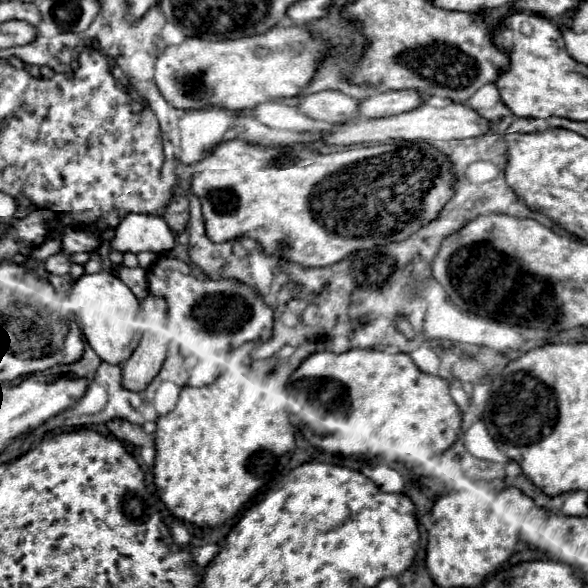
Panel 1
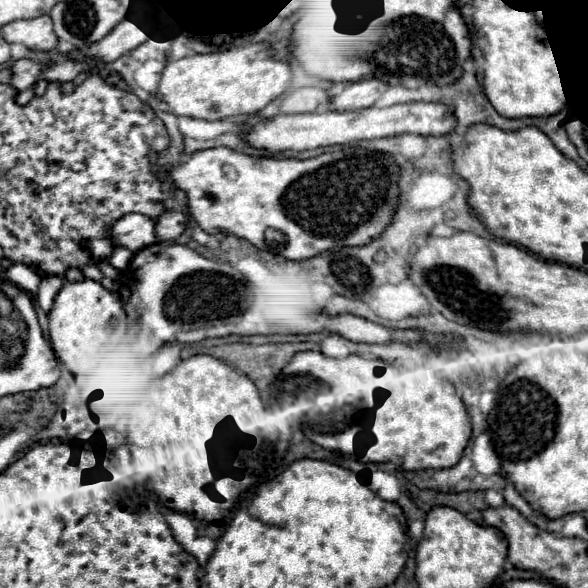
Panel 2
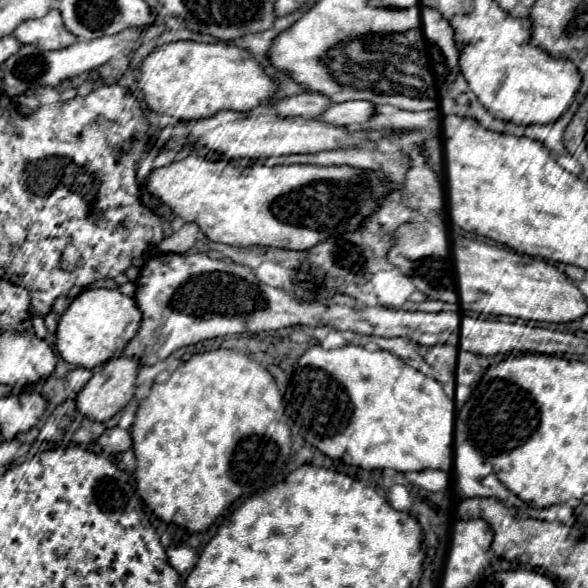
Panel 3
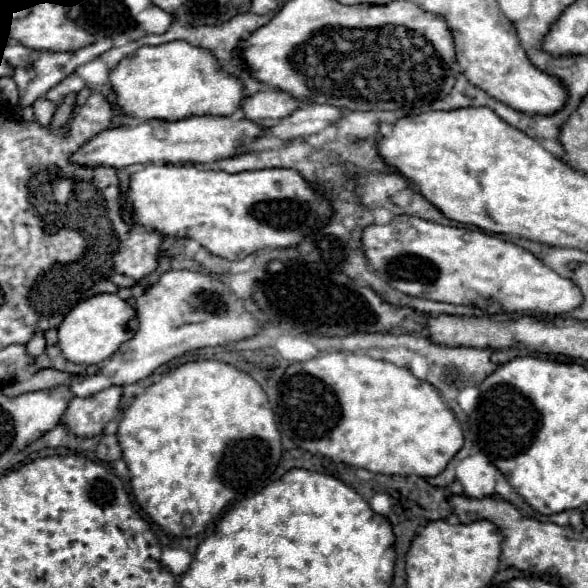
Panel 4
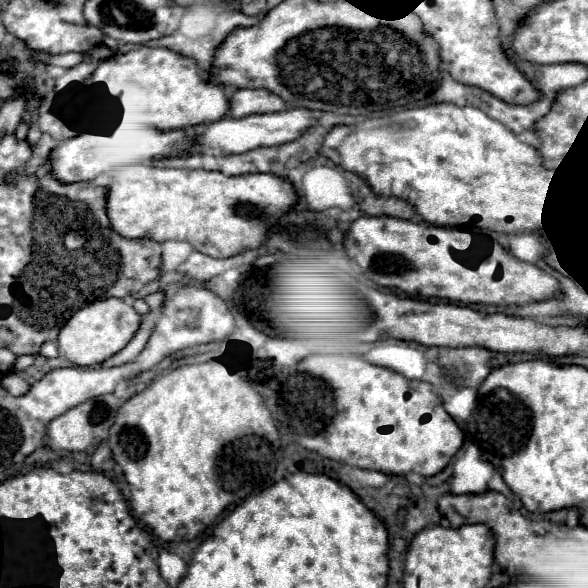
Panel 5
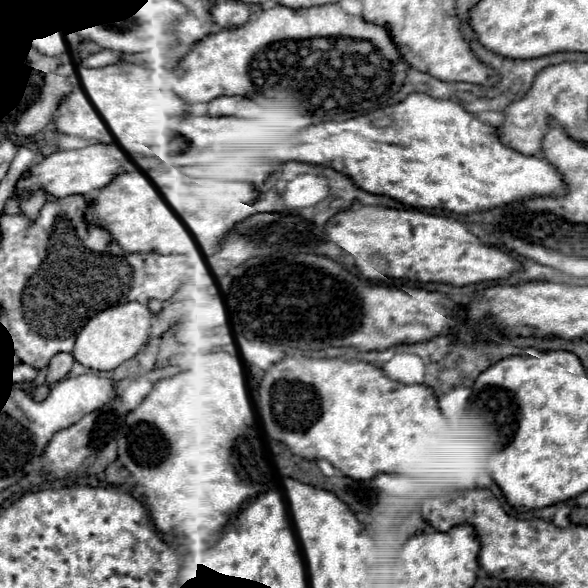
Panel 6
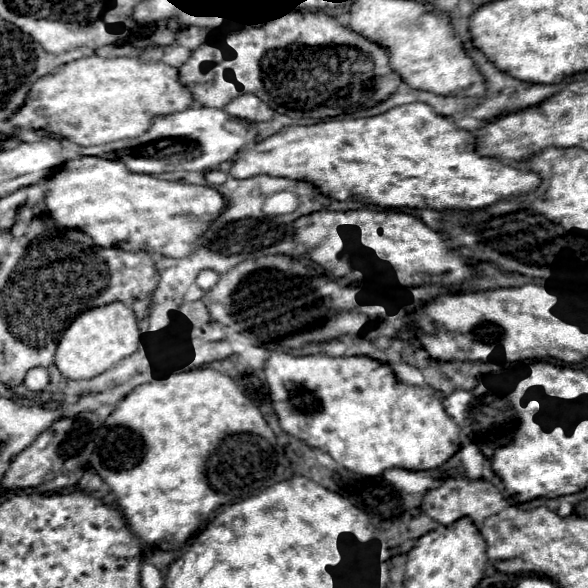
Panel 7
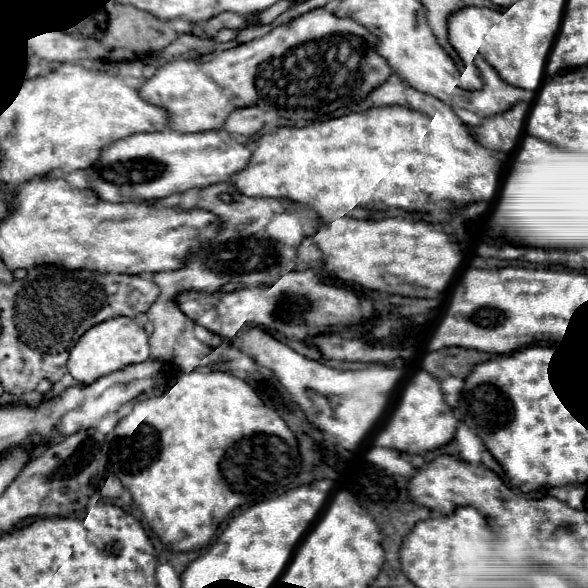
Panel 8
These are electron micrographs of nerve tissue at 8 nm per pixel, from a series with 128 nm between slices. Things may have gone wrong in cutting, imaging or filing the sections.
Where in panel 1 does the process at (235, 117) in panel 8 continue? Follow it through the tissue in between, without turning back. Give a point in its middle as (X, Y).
(330, 106)

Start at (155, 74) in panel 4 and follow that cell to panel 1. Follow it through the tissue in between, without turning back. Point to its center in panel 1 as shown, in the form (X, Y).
(241, 74)

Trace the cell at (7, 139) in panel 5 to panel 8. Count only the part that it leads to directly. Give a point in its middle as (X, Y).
(42, 316)

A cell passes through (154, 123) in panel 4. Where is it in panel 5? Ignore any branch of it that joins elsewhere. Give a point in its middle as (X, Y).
(81, 158)

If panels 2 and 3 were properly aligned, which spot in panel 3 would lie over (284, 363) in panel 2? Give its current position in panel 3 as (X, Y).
(300, 355)

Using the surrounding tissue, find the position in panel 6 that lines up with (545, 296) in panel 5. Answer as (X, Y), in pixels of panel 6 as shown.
(533, 282)

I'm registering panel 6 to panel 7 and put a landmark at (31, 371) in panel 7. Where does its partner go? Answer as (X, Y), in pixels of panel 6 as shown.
(50, 365)

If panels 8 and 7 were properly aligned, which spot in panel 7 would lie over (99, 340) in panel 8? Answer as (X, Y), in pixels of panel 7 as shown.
(89, 329)

